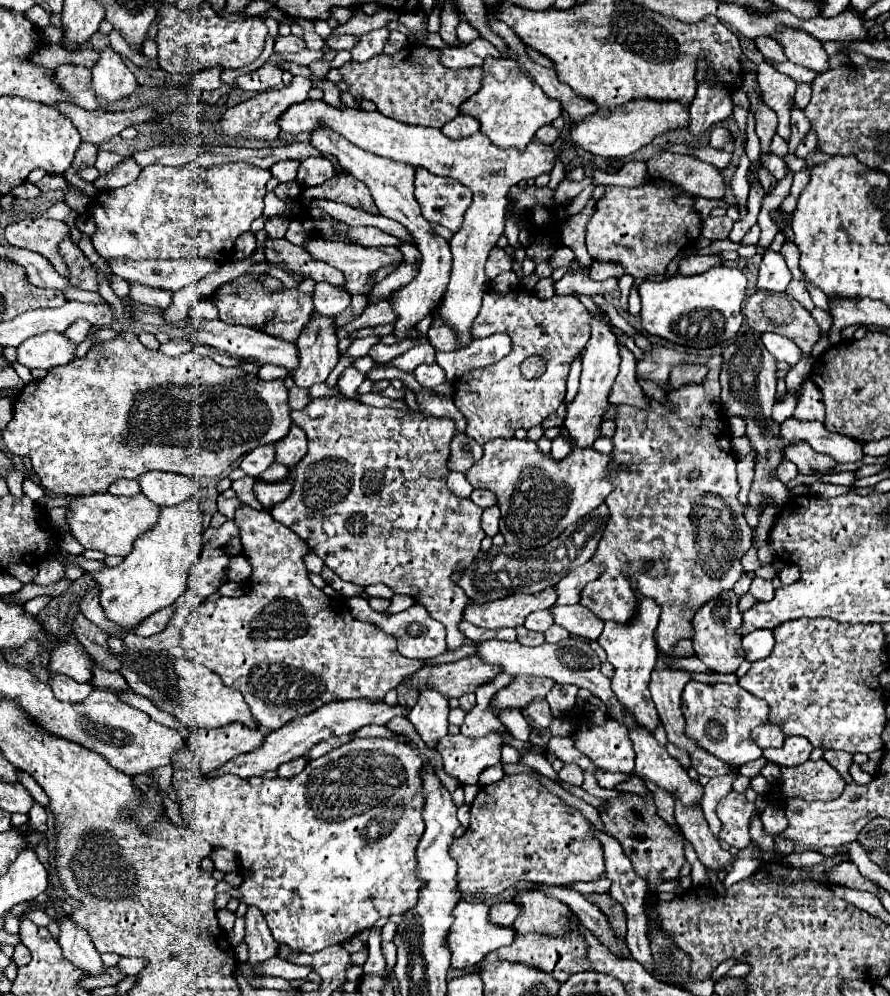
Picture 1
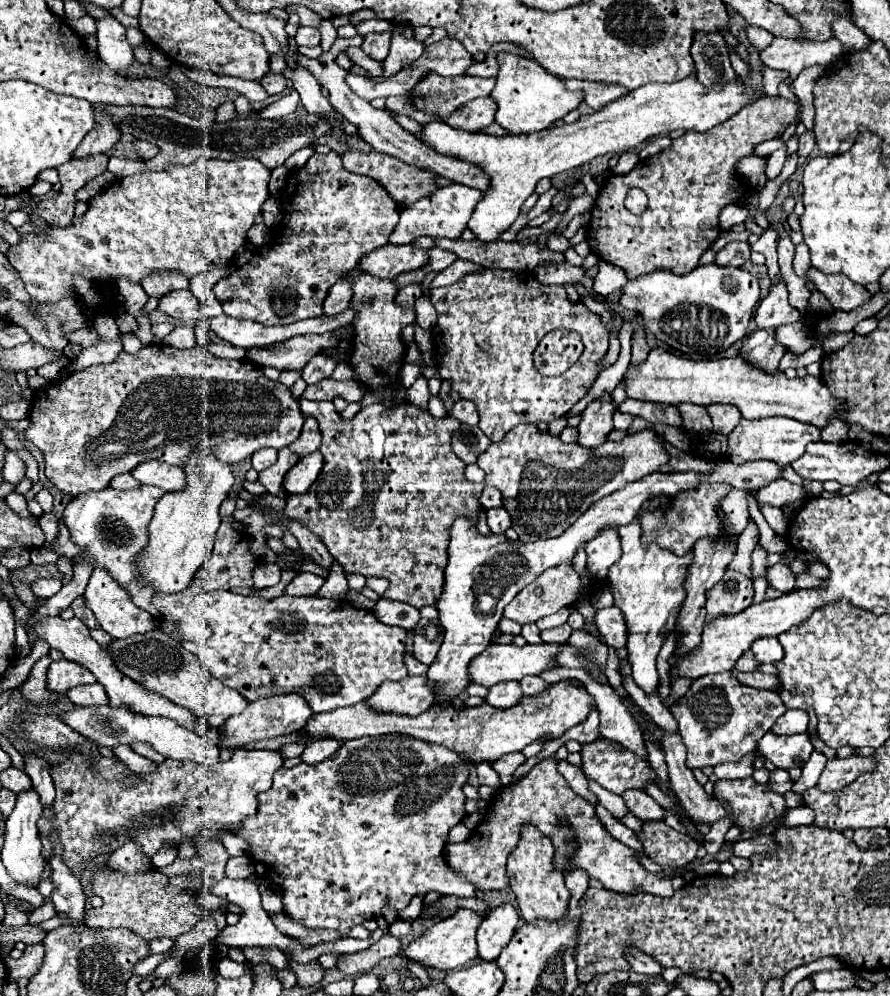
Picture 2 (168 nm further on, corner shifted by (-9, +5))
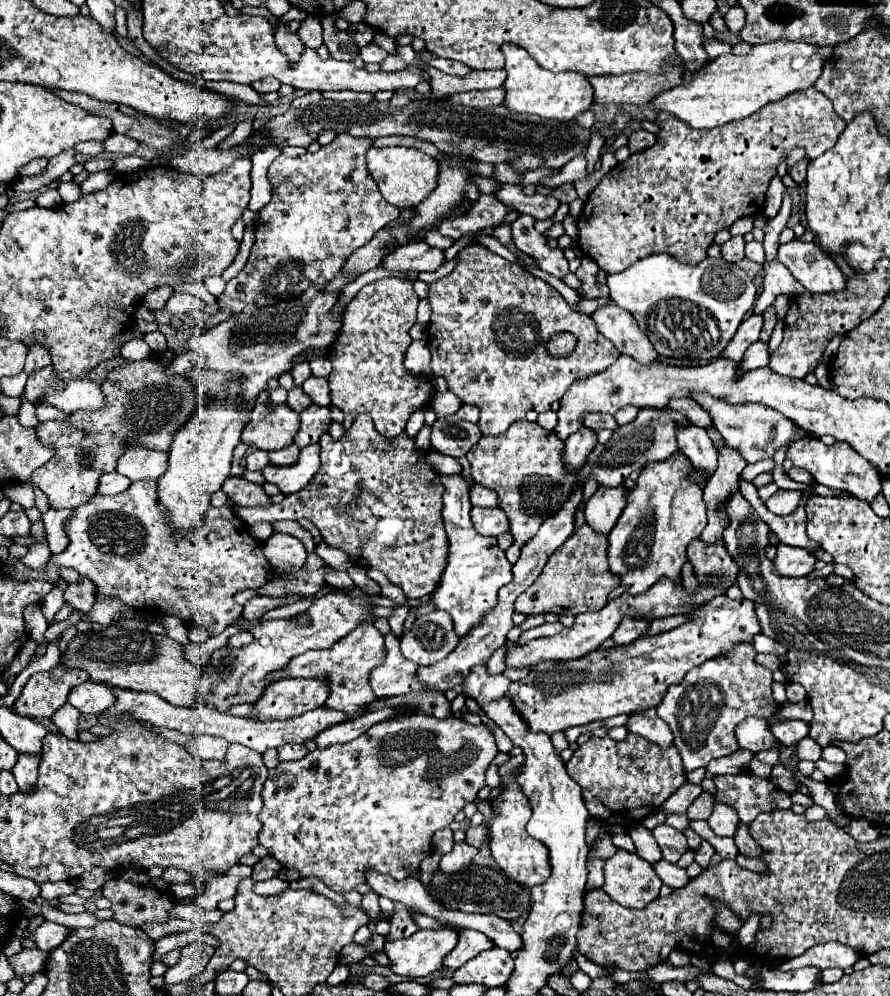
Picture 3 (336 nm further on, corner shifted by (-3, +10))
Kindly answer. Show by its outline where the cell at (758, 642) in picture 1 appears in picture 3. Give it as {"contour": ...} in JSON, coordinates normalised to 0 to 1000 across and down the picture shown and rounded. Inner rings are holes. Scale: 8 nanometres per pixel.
{"contour":[[[858,637],[847,639],[847,653],[849,655],[865,655],[865,657],[872,657],[876,661],[883,657],[883,651],[876,645],[872,645],[872,643],[867,643],[867,641],[858,639]]]}

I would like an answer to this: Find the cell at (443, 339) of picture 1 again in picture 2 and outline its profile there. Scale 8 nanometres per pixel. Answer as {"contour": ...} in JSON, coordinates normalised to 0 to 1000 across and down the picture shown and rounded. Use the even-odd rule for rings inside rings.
{"contour":[[[544,270],[526,274],[510,286],[485,290],[483,302],[492,312],[492,324],[485,330],[485,338],[490,346],[490,368],[494,372],[494,379],[503,381],[508,393],[512,393],[519,401],[526,401],[535,407],[539,417],[537,429],[551,443],[562,443],[575,429],[584,425],[618,425],[627,419],[634,419],[661,395],[683,354],[685,336],[674,330],[670,316],[654,304],[643,306],[638,302],[634,286],[609,286],[600,276],[593,276],[593,272],[582,274],[569,270]],[[622,328],[636,328],[652,334],[656,342],[656,354],[636,374],[627,379],[611,379],[602,370],[598,354],[607,340]]]}

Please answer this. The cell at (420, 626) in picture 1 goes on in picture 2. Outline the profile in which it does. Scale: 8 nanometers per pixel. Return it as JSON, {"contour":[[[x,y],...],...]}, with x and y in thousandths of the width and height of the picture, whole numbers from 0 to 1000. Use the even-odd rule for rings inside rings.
{"contour":[[[474,621],[474,623],[467,628],[467,632],[465,632],[465,660],[467,660],[472,666],[476,666],[476,668],[485,668],[485,666],[488,666],[488,662],[490,662],[490,658],[492,658],[492,652],[494,652],[494,648],[497,648],[497,644],[499,644],[494,630],[492,630],[490,642],[481,642],[481,640],[479,640],[481,628],[485,628],[485,623]]]}

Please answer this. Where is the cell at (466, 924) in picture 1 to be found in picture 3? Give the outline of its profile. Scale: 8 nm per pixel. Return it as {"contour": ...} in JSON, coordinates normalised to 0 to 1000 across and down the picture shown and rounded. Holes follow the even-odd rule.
{"contour":[[[499,930],[494,934],[470,934],[465,940],[431,948],[431,958],[440,966],[440,976],[472,982],[497,974],[497,964],[512,952],[515,934]]]}

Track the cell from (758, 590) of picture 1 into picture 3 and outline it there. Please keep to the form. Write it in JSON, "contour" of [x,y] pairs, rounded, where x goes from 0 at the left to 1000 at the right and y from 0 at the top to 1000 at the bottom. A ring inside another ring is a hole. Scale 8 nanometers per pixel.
{"contour":[[[874,546],[874,554],[867,564],[870,564],[870,570],[874,572],[876,578],[901,580],[915,572],[917,560],[912,558],[910,552],[892,550],[885,546]]]}

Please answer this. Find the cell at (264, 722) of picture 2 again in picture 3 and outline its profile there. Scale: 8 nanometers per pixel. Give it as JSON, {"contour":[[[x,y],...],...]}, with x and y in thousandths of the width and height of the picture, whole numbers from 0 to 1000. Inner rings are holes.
{"contour":[[[326,681],[312,683],[299,691],[299,695],[283,707],[283,723],[324,723],[330,719],[339,719],[357,709],[362,709],[369,701],[369,685],[355,681]]]}

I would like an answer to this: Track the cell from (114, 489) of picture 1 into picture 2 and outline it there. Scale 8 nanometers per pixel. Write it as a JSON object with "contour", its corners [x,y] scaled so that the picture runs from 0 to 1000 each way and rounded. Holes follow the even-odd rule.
{"contour":[[[139,475],[139,477],[130,477],[124,483],[124,489],[126,491],[155,491],[157,485],[153,485],[153,481],[146,479],[146,475]]]}

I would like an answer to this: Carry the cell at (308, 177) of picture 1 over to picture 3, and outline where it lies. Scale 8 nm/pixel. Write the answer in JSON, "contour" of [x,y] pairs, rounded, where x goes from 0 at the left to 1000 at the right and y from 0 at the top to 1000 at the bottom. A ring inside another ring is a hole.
{"contour":[[[413,149],[413,171],[418,175],[418,181],[427,187],[427,195],[434,203],[447,207],[447,209],[465,209],[479,197],[483,197],[483,191],[492,187],[492,163],[483,159],[481,155],[465,151],[465,149]]]}

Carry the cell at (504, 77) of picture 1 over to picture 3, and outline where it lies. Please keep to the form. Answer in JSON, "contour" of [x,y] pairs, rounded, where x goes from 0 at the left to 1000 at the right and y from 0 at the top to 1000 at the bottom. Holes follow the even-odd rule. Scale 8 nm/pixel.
{"contour":[[[564,44],[564,54],[569,58],[569,98],[566,106],[573,108],[573,112],[582,114],[600,114],[609,116],[613,120],[640,120],[647,118],[652,112],[661,110],[665,106],[667,90],[663,88],[663,82],[652,72],[616,72],[604,66],[604,62],[584,46],[578,44]]]}

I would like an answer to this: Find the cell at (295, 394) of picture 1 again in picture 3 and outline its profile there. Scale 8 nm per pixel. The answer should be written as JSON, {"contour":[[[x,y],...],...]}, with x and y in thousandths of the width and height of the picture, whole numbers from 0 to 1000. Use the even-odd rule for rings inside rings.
{"contour":[[[348,378],[342,386],[339,386],[339,392],[344,396],[348,396],[348,400],[353,402],[353,406],[357,408],[369,408],[371,406],[371,388],[366,386],[369,380],[355,380],[355,378]]]}

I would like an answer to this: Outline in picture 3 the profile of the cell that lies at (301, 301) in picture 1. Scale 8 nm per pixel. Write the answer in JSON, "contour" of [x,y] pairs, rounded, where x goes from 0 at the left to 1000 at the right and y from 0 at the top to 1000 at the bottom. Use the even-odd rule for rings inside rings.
{"contour":[[[380,135],[369,147],[362,147],[355,155],[342,155],[335,159],[312,157],[301,169],[301,181],[306,189],[306,201],[290,213],[288,221],[288,243],[274,271],[254,285],[254,291],[245,297],[247,309],[258,309],[263,315],[272,313],[274,307],[288,305],[290,309],[335,299],[344,289],[353,287],[364,291],[371,281],[382,273],[389,259],[418,241],[420,233],[445,221],[449,211],[436,205],[425,187],[420,185],[409,155],[416,149],[416,139],[398,139]]]}

